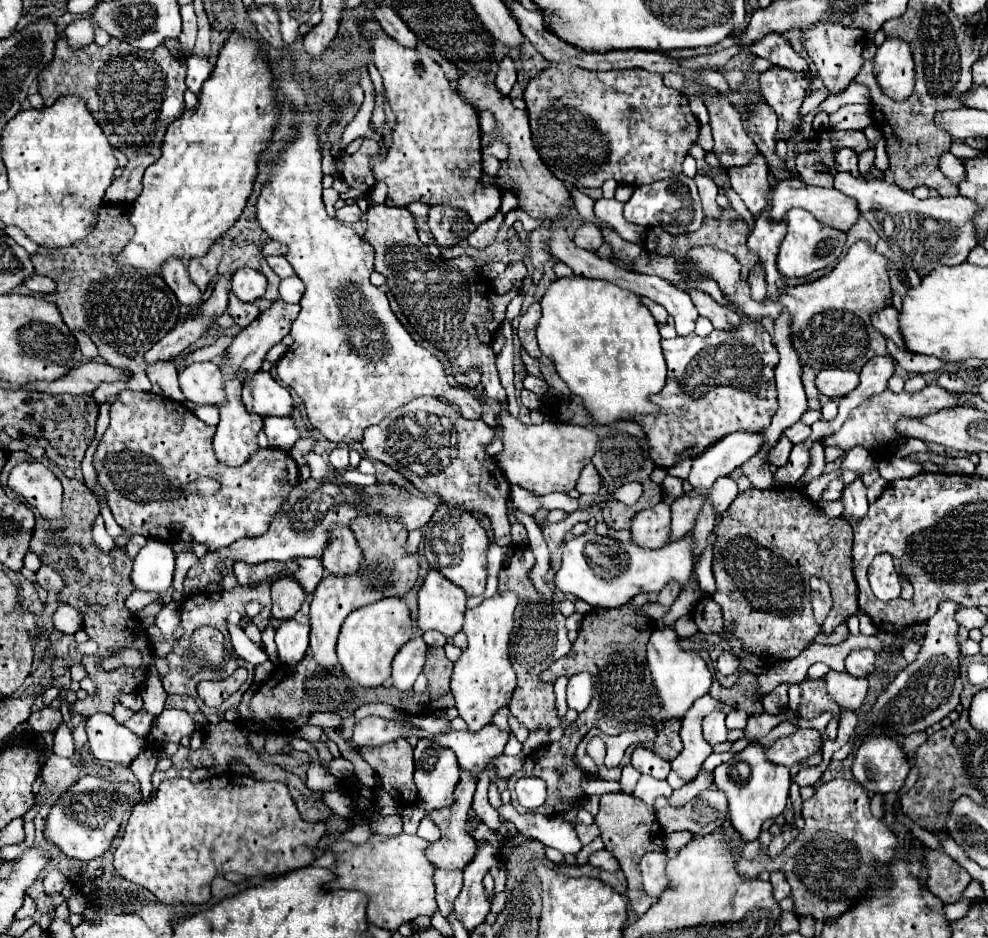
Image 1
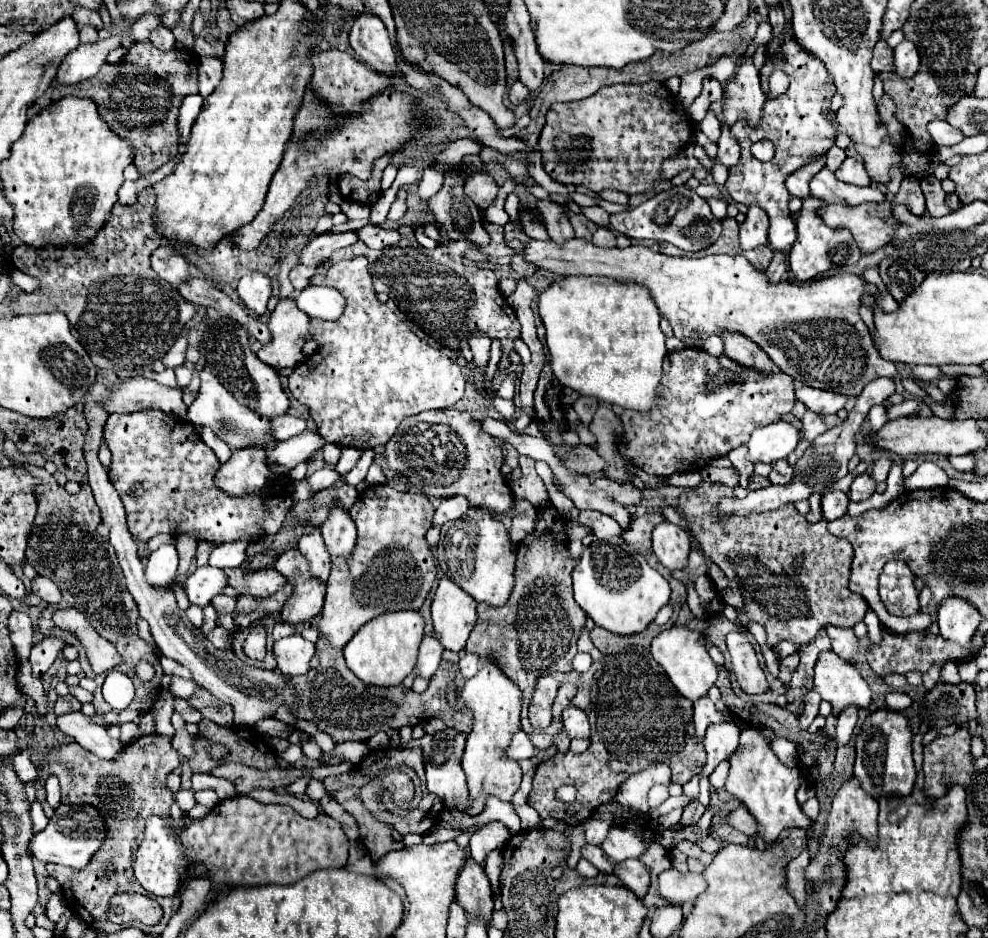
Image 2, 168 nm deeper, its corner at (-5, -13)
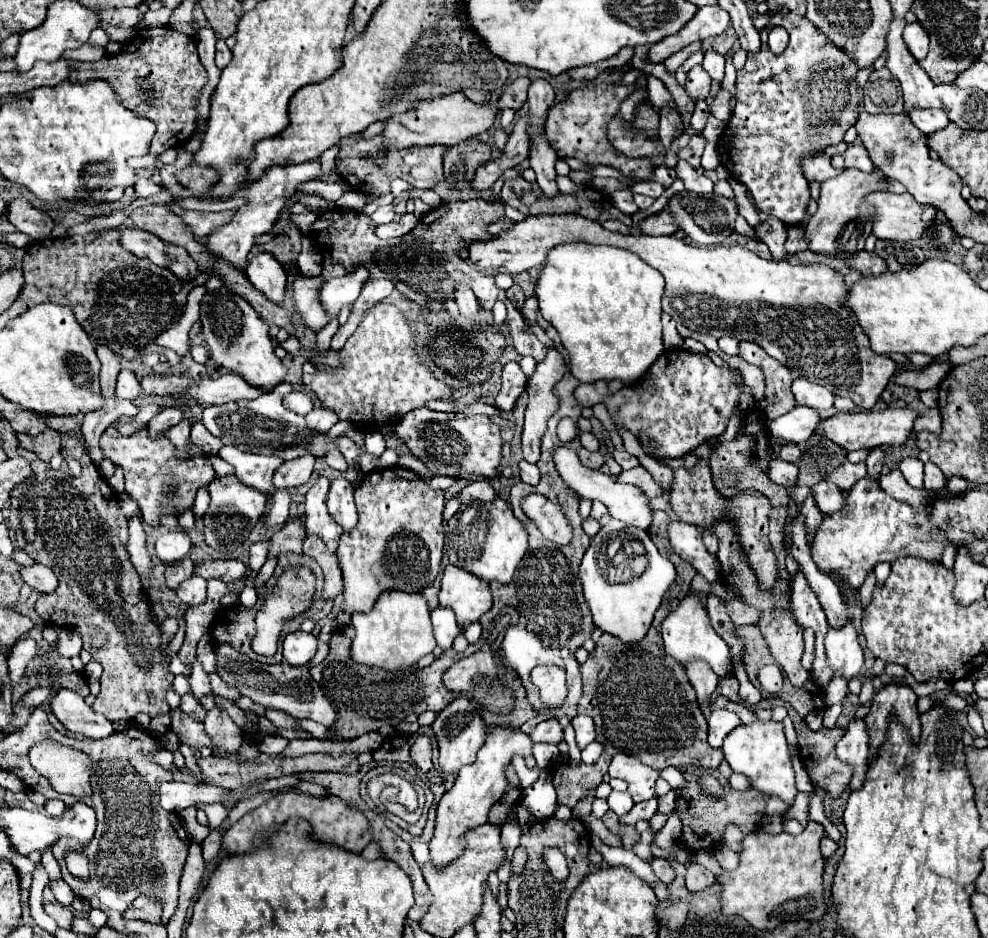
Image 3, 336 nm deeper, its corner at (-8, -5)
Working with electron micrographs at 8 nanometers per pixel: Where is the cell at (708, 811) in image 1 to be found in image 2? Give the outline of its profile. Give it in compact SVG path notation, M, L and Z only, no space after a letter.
M740 805L736 811L732 811L732 815L728 817L728 823L746 835L756 835L758 831L758 823L752 817L752 813L746 809L746 805Z

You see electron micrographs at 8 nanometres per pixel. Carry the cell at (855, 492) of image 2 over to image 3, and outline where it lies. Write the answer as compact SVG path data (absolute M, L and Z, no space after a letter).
M879 447L869 453L869 457L867 457L867 479L873 479L873 481L879 479L881 467L883 467L883 459L885 459L885 453Z

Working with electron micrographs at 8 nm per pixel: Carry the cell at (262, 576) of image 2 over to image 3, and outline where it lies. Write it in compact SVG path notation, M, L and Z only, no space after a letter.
M207 559L195 567L195 573L205 579L233 581L233 579L245 577L247 565L239 559Z

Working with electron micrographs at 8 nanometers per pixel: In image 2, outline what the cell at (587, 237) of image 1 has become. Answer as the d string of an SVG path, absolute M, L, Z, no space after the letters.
M600 227L600 229L594 233L592 243L594 243L594 245L600 245L600 247L616 247L616 235L614 235L610 229Z

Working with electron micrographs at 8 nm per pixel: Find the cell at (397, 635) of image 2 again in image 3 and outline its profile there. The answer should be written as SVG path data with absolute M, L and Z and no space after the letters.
M387 591L379 597L369 613L355 613L351 617L355 637L351 643L351 659L367 667L379 667L395 671L403 667L415 667L421 657L435 649L435 637L429 621L429 609L423 595Z

